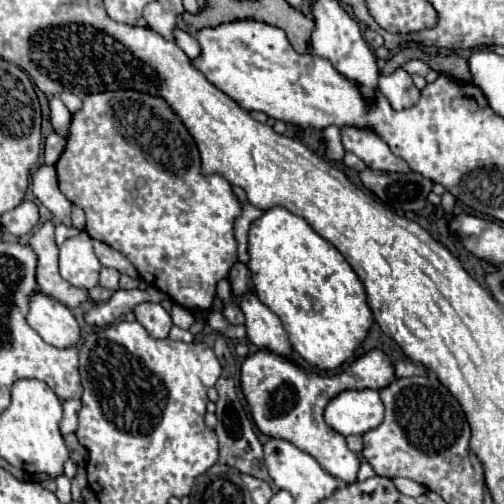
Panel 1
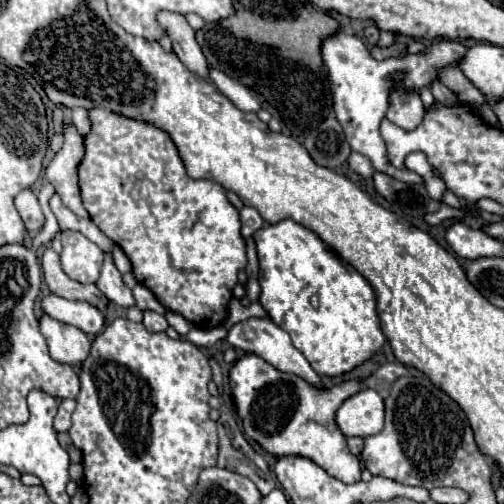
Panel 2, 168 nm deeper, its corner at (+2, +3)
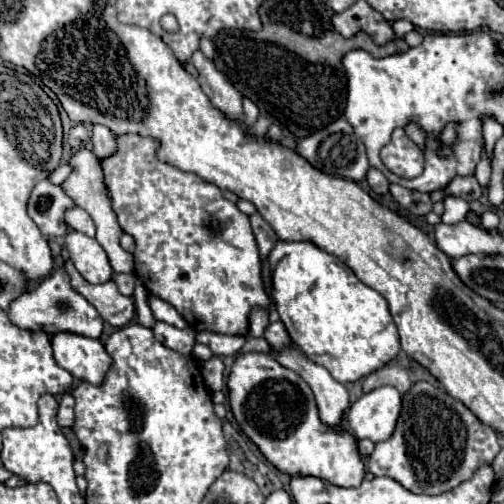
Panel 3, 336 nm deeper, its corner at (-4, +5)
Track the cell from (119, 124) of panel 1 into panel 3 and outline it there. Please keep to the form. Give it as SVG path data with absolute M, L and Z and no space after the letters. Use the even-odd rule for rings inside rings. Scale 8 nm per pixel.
M140 135L116 137L118 151L102 161L106 187L112 207L124 233L136 239L134 265L136 275L150 295L174 305L194 331L214 331L222 335L246 335L250 327L250 311L254 307L270 309L272 299L264 291L262 261L250 219L232 201L224 199L220 189L204 183L194 173L184 173L174 165L156 159L158 143Z

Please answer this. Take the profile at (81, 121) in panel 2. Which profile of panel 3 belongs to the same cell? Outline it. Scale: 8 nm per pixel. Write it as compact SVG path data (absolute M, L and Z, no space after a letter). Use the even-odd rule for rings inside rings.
M94 125L92 127L92 151L94 155L102 161L102 157L110 157L110 153L114 153L116 145L114 145L114 135L110 129L106 129L104 125Z

